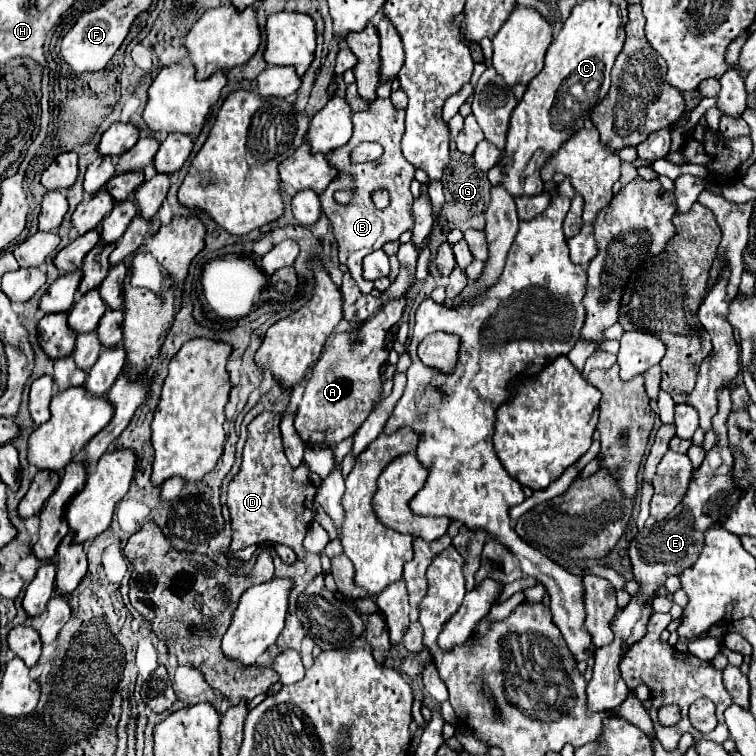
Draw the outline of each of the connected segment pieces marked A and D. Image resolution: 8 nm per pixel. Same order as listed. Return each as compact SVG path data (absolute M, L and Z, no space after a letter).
M405 294L401 298L387 300L381 310L359 328L335 334L319 362L313 366L303 400L297 408L295 430L303 444L327 444L333 448L353 436L371 414L381 392L381 366L389 360L385 336L389 328L399 322L403 310Z
M271 412L259 414L251 424L249 424L249 438L243 448L243 464L239 474L233 478L229 484L229 494L227 494L227 506L231 514L231 528L233 528L233 542L231 542L231 552L247 548L251 544L285 544L291 546L297 552L297 558L305 556L303 550L303 538L307 532L307 526L313 522L313 512L309 510L313 506L315 498L315 488L309 482L309 472L307 464L301 464L299 468L293 468L287 462L287 456L283 452L281 444L281 430L279 430L279 418Z

